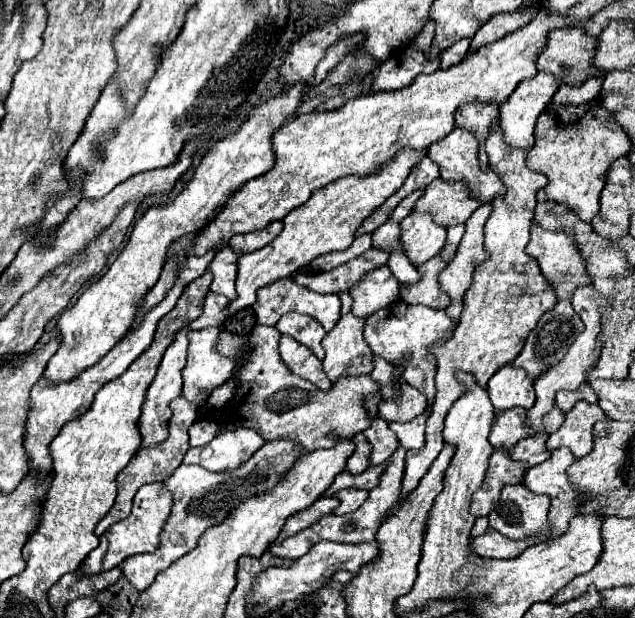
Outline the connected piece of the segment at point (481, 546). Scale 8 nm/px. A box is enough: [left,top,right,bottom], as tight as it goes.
[470,528,548,558]

